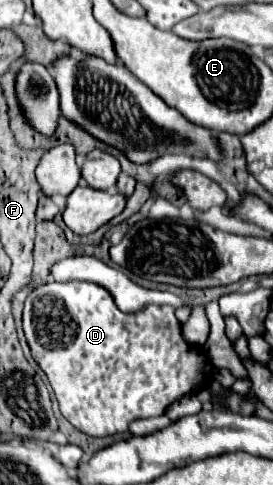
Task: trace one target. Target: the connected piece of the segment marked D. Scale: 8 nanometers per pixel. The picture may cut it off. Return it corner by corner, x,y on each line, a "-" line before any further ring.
64,281
36,287
24,303
24,335
32,357
56,393
62,415
92,437
124,433
136,419
164,415
170,403
186,393
200,391
210,381
212,367
204,351
184,341
172,307
152,305
140,311
140,315
124,315
112,303
112,295
94,283

